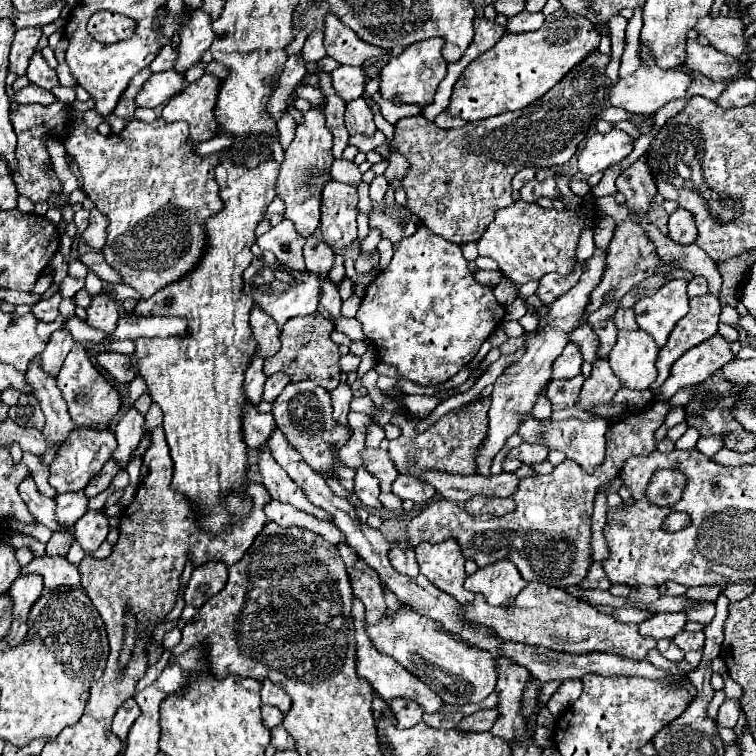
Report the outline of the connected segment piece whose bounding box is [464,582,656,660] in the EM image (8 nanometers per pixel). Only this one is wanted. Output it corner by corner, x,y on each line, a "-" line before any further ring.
530,582
518,594
514,606
510,608
488,606
488,602
484,602
484,596
476,594
474,602
470,606
464,606
464,616
468,622
492,628
500,640
544,646
556,652
568,652
568,654
610,652
630,660
648,660
648,652
656,648
654,638
640,636
638,624
618,622
614,616
598,612
594,606
582,602
580,598
560,588
550,588
542,582

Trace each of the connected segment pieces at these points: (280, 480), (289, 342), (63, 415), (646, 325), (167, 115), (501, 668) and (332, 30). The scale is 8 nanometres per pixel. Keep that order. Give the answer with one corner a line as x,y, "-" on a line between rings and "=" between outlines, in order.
264,444
264,450
258,450
258,468
260,468
262,482
274,500
288,502
288,504
296,506
298,510
316,516
318,520
328,520
328,522
332,520
332,516
328,512
316,508
312,502
308,502
302,488
298,484
294,484
294,480
278,466
278,462
272,458
270,448
266,444
=
312,314
312,316
304,316
304,318
292,318
282,328
280,352
264,362
264,374
270,376
276,372
286,372
292,378
292,382
314,380
316,384
320,384
332,392
340,384
340,366
338,366
340,354
338,354
338,346
330,340
332,330
334,330
332,322
322,318
320,314
=
38,358
30,364
28,372
26,372
26,380
28,384
34,388
34,394
42,406
42,412
46,416
46,426
42,430
44,438
52,444
52,448
48,452
44,452
44,456
40,456
44,466
50,466
60,444
68,438
68,434
76,428
76,424
72,422
66,402
56,386
56,380
38,366
=
672,280
664,284
656,294
636,302
636,322
650,334
658,348
664,348
676,322
688,314
688,280
=
204,74
200,80
192,82
184,92
170,98
162,110
166,122
184,120
190,124
190,140
206,142
218,134
218,122
214,116
216,94
220,88
220,78
214,74
=
496,658
498,664
498,684
496,692
500,694
500,718
492,726
492,734
508,740
510,744
516,740
524,740
524,718
520,714
520,698
526,682
530,680
530,672
518,664
512,664
508,658
=
328,14
324,22
324,46
328,56
334,58
338,64
362,66
366,60
386,54
386,50
366,44
352,30
346,30
346,26
342,26
342,22
334,14

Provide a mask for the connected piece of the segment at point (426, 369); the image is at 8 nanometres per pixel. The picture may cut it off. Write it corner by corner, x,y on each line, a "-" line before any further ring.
420,226
414,236
394,244
390,266
366,288
360,306
360,324
378,352
378,360
396,366
400,376
420,386
434,386
452,378
478,354
482,342
490,338
502,318
504,306
498,304
490,286
482,286
468,272
468,261
464,260
460,246
432,234
426,226

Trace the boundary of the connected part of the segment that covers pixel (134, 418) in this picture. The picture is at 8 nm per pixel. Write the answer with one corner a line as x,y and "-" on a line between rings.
130,408
120,422
114,426
114,434
116,434
116,450
112,454
112,458
118,462
118,466
124,470
128,466
128,462
132,460
132,454
136,450
136,446
140,444
140,438
144,436
146,428
144,428
144,416
140,412
136,412
134,408

